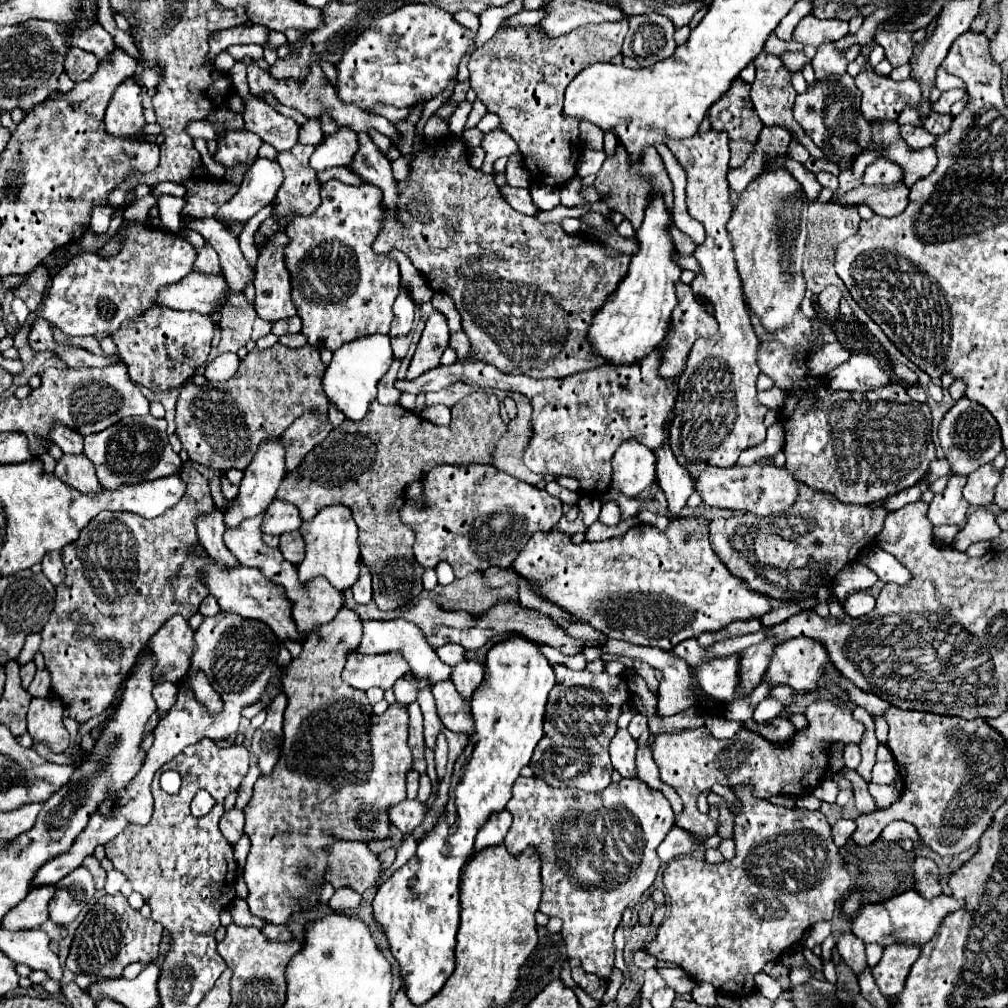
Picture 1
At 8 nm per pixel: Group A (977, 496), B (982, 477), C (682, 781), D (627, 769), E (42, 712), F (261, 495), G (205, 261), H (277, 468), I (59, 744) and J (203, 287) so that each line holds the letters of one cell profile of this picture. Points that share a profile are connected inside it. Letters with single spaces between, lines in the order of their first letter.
A B
C
D
E I
F H
G
J

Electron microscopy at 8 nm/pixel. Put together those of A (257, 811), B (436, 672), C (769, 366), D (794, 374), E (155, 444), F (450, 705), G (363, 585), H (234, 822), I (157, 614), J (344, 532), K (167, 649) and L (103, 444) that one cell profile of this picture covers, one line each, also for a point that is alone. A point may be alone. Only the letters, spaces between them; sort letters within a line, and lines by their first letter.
A
B
C D
E L
F
G
H
I
J
K

